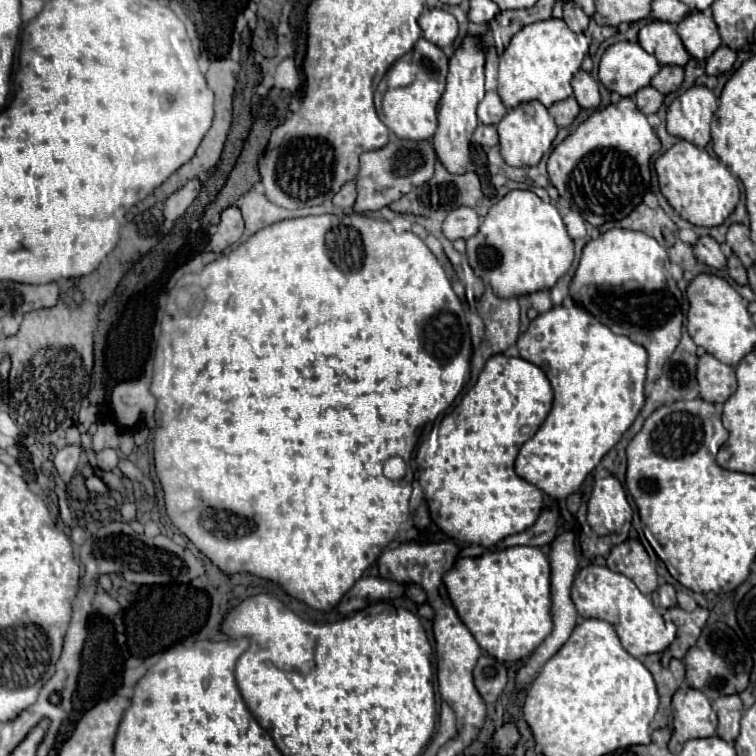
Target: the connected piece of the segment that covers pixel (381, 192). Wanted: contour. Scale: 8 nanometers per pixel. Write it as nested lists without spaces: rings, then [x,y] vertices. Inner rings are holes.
[[[393,138],[387,146],[373,150],[373,152],[363,152],[361,154],[361,170],[357,174],[357,200],[353,204],[355,212],[373,212],[373,210],[381,210],[387,204],[399,200],[403,194],[407,194],[407,174],[409,174],[409,182],[413,186],[421,186],[425,184],[431,174],[433,174],[433,166],[435,166],[435,150],[429,142],[407,142],[407,140],[399,140]]]

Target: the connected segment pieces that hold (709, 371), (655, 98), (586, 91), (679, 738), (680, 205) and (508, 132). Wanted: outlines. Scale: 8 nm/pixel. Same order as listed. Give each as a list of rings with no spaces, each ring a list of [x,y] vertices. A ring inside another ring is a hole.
[[[703,354],[697,362],[697,382],[699,394],[707,402],[725,402],[737,386],[735,370],[723,362],[719,362],[711,354]]]
[[[645,86],[635,94],[635,102],[643,114],[655,114],[663,104],[663,96],[653,86]]]
[[[579,70],[573,76],[571,86],[573,86],[573,96],[581,108],[597,108],[599,106],[599,102],[601,102],[599,86],[585,70]]]
[[[685,682],[673,696],[673,736],[669,740],[669,750],[679,754],[683,744],[691,738],[707,738],[717,730],[717,714],[711,708],[707,696],[695,688],[689,688]]]
[[[679,140],[665,154],[655,160],[655,172],[659,178],[661,194],[673,206],[673,210],[695,226],[719,226],[735,210],[741,190],[731,170],[707,150],[697,148],[685,140]]]
[[[531,100],[531,102],[521,102],[515,108],[509,108],[503,120],[497,124],[497,132],[499,132],[499,150],[503,160],[509,166],[527,168],[535,166],[541,160],[541,156],[551,148],[551,142],[557,136],[557,124],[541,102]],[[523,108],[529,108],[531,112],[525,112]]]

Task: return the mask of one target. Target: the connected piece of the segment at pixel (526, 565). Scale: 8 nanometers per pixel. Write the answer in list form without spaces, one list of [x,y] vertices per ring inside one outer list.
[[[513,546],[479,558],[459,558],[443,576],[443,584],[479,646],[499,662],[511,663],[527,658],[551,634],[549,576],[549,560],[539,548]]]

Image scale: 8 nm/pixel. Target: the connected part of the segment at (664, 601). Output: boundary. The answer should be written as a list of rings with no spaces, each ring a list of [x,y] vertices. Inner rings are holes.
[[[663,584],[663,586],[659,588],[659,594],[657,594],[657,592],[653,594],[653,598],[657,598],[657,596],[659,596],[659,604],[661,604],[663,608],[669,608],[669,606],[673,606],[673,604],[675,604],[673,588],[671,588],[669,584]]]

